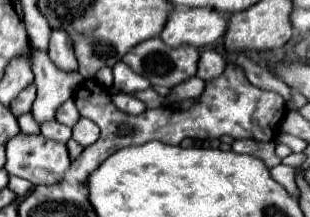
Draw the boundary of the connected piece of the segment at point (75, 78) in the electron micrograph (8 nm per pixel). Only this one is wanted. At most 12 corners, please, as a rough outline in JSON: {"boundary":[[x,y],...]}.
{"boundary":[[41,49],[31,63],[37,123],[55,119],[83,77],[61,71]]}

